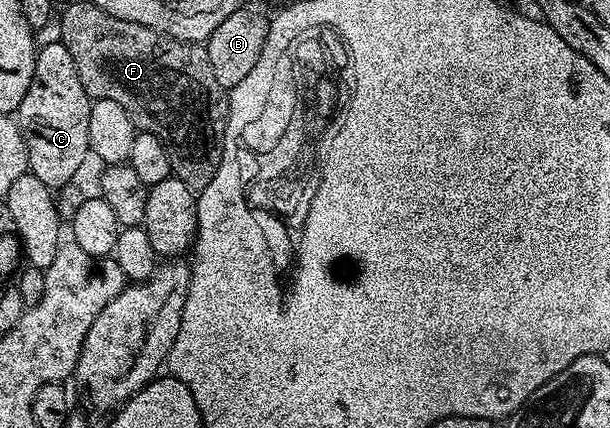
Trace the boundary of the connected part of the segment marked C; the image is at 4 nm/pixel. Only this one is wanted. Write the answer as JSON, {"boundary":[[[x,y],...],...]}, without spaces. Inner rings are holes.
{"boundary":[[[59,41],[38,48],[35,55],[33,80],[25,100],[17,111],[19,131],[25,140],[27,165],[41,184],[58,188],[76,177],[75,173],[89,158],[89,112],[92,98],[87,95],[77,76],[77,64],[69,56],[69,48]]]}

